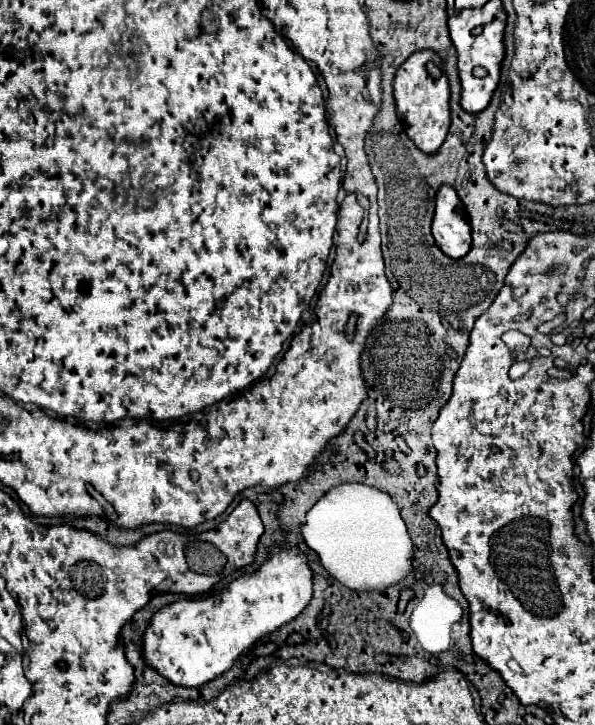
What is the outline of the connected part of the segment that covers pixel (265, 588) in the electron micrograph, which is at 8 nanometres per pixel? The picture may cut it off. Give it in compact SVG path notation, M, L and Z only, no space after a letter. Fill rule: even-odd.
M282 544L250 576L200 600L178 600L154 614L144 634L144 660L178 686L200 686L224 674L262 636L294 620L312 600L312 570L304 554Z

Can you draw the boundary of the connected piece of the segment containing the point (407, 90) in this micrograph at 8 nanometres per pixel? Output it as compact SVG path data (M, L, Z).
M418 50L398 68L394 78L394 98L398 116L410 140L414 140L414 144L422 152L432 154L442 146L450 126L450 86L446 74L442 74L440 78L432 78L426 72L428 60L440 60L440 56L434 50Z

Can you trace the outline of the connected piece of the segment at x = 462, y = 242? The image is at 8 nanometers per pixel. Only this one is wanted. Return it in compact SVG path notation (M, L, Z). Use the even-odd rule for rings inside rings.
M442 186L438 190L432 236L436 246L454 260L466 256L470 250L472 228L466 218L466 208L452 186Z

